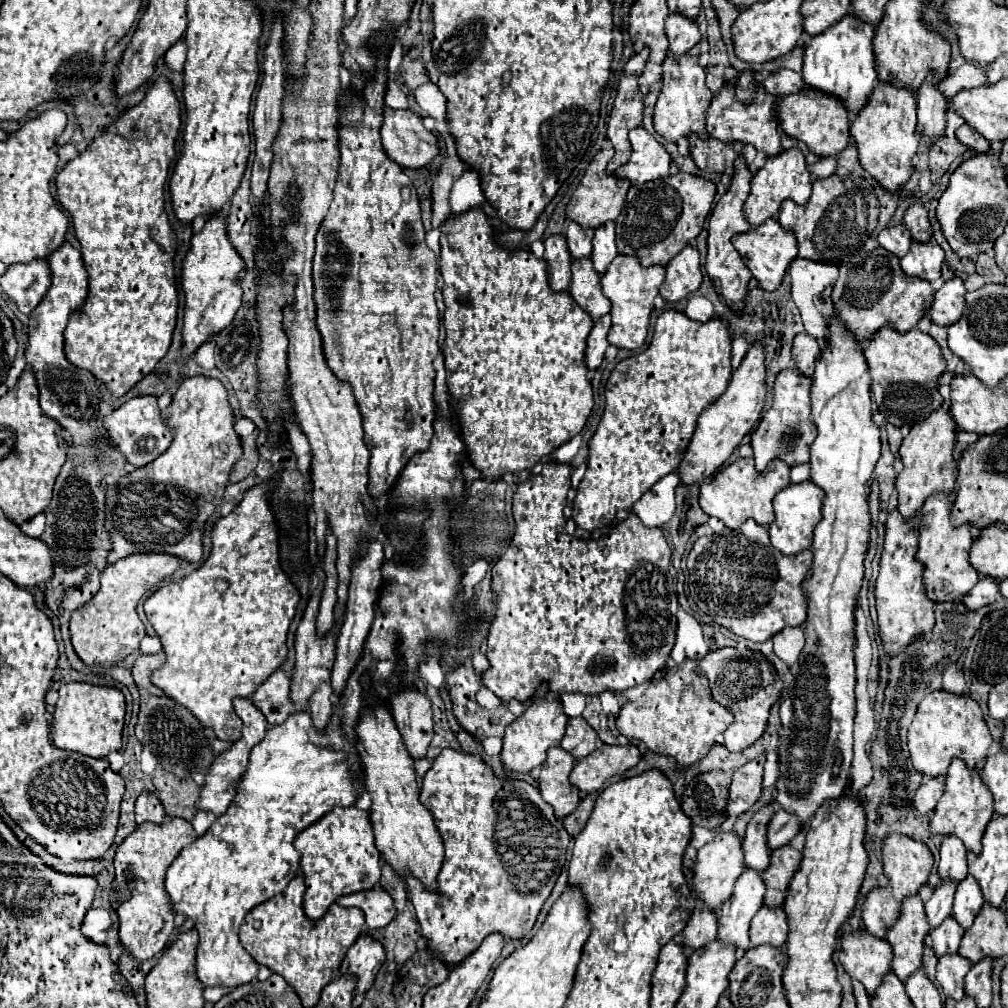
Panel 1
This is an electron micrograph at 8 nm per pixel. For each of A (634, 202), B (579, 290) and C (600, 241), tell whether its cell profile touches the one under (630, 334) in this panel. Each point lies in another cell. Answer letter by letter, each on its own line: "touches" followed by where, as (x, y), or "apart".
A: touches (639, 260)
B: touches (604, 295)
C: touches (609, 264)

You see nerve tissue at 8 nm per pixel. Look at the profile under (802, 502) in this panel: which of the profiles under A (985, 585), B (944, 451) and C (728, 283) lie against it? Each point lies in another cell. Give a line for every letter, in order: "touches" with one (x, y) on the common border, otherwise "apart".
A: apart
B: apart
C: apart

